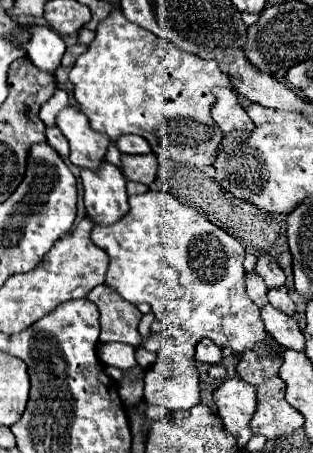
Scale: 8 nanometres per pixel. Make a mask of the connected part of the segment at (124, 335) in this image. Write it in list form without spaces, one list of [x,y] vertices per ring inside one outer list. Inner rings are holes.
[[[97,285],[95,289],[91,289],[87,293],[87,299],[99,307],[103,343],[121,341],[133,347],[139,347],[143,343],[143,337],[137,333],[137,325],[143,313],[135,305],[123,301],[107,285]]]

